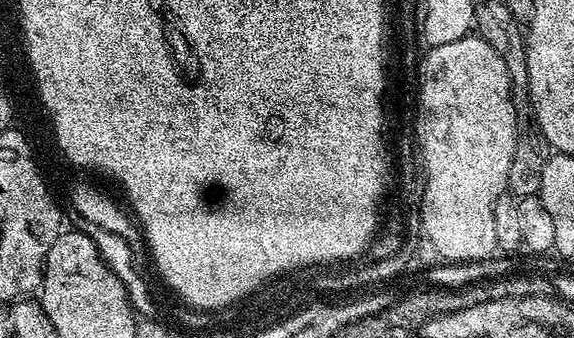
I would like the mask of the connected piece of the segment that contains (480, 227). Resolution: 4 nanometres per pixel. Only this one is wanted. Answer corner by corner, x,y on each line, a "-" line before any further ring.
470,34
459,38
459,42
447,42
447,46
435,46
429,48
424,53
423,63
420,65
417,73
417,85
419,91
416,93
415,116
421,120
421,132
415,136
415,144
419,152
429,152
429,162
423,166
423,175
425,177
425,193
421,199
421,204
425,208
425,217
421,220
426,230
423,233
427,238
431,238
435,242
437,248
441,252
448,253
455,262
466,261
485,261
490,259
498,251
495,242
495,202
507,191
509,187
509,171
511,170
511,158
515,154
519,137
517,137
517,108
513,105
513,95
515,89
509,82
507,74
507,66
503,62
503,58
499,58
499,54
495,50
495,46
491,46
486,40
482,40
476,34

